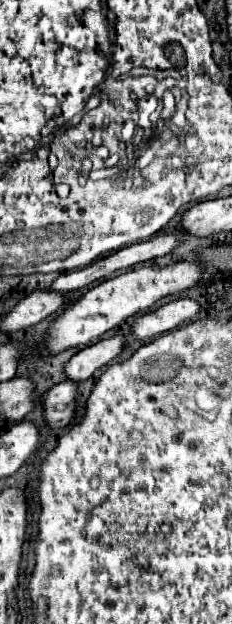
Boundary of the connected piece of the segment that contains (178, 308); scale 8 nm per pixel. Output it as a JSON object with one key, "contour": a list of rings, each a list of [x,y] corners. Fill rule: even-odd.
{"contour":[[[190,298],[172,300],[160,306],[158,310],[138,318],[132,326],[132,334],[140,340],[150,340],[190,322],[194,316],[198,316],[198,312],[200,312],[200,304],[196,300]]]}

